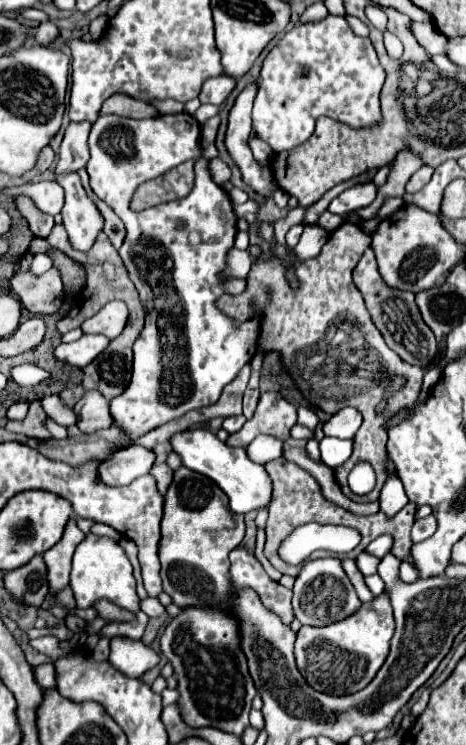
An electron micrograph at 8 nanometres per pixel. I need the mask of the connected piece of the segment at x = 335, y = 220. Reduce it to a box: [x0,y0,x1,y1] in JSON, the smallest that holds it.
[318,210,344,232]

